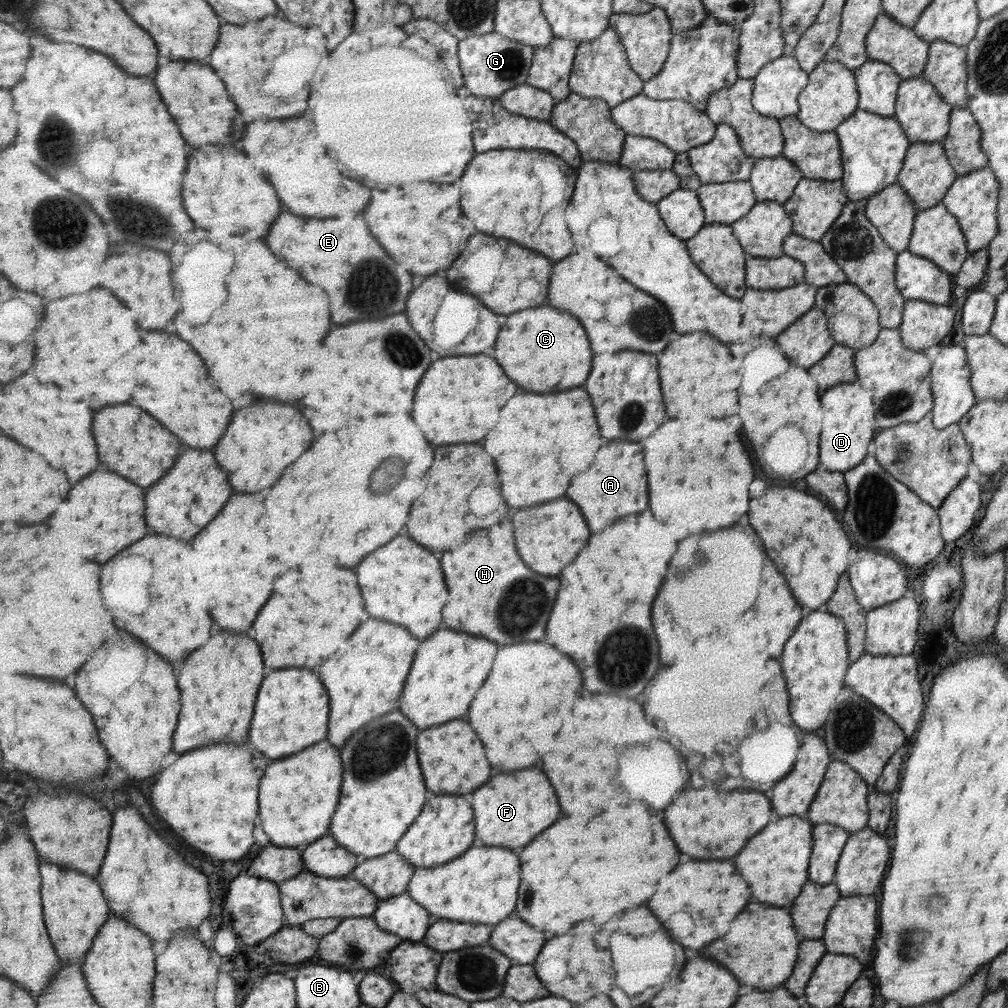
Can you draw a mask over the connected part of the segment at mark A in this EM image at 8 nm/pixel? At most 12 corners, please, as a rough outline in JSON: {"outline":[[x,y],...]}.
{"outline":[[613,442],[567,496],[591,530],[651,510],[645,452]]}

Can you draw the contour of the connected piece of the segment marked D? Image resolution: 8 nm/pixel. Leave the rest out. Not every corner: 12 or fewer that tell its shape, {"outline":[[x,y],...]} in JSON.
{"outline":[[857,380],[821,394],[819,464],[845,472],[877,431]]}

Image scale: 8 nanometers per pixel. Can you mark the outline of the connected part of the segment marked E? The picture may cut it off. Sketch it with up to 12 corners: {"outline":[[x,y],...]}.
{"outline":[[285,210],[267,244],[337,324],[407,310],[415,278],[363,216]]}

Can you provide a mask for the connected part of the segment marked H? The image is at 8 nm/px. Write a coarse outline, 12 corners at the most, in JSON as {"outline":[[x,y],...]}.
{"outline":[[503,520],[441,560],[449,628],[545,638],[561,582],[533,572]]}

